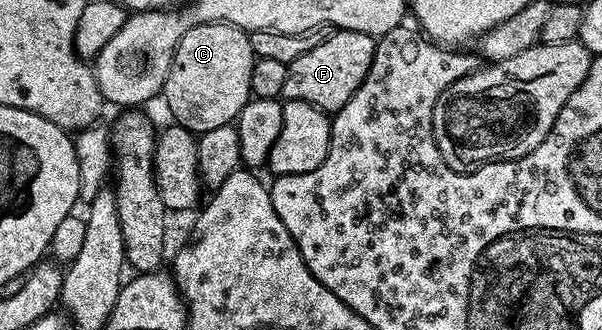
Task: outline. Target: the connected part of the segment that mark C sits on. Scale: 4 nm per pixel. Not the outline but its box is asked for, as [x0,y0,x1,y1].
[161,23,255,133]

